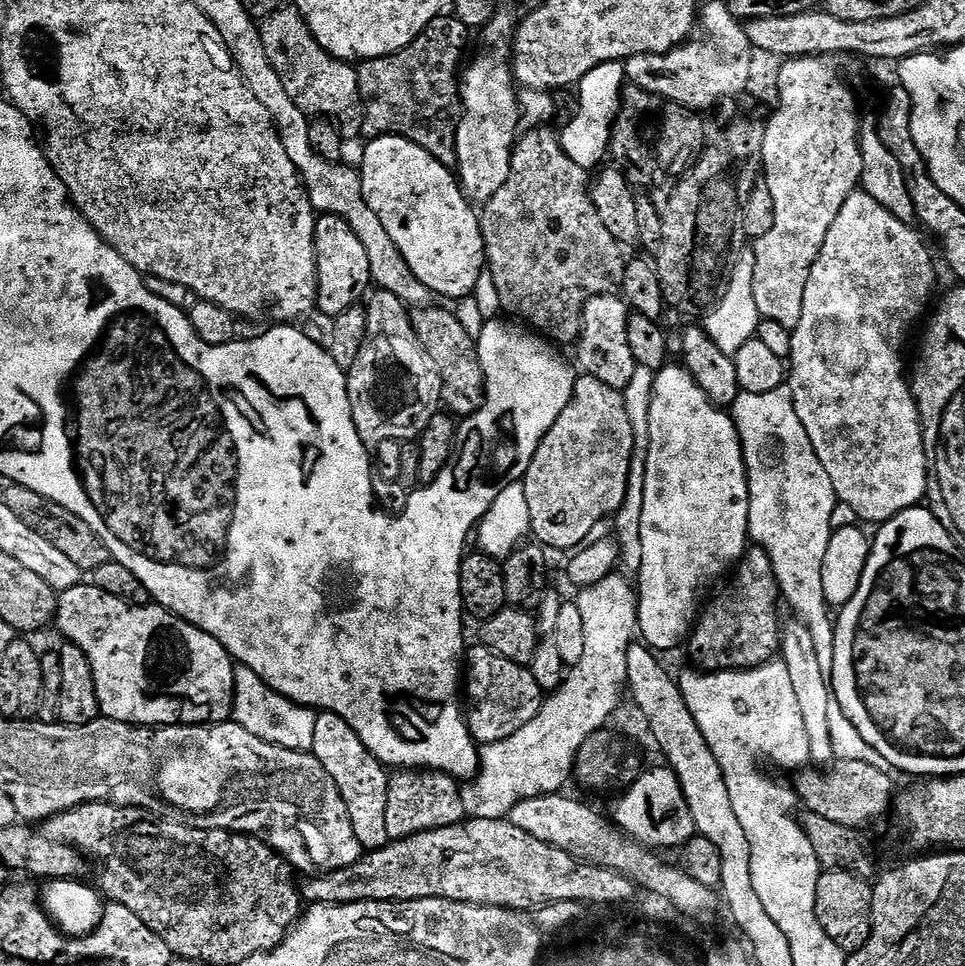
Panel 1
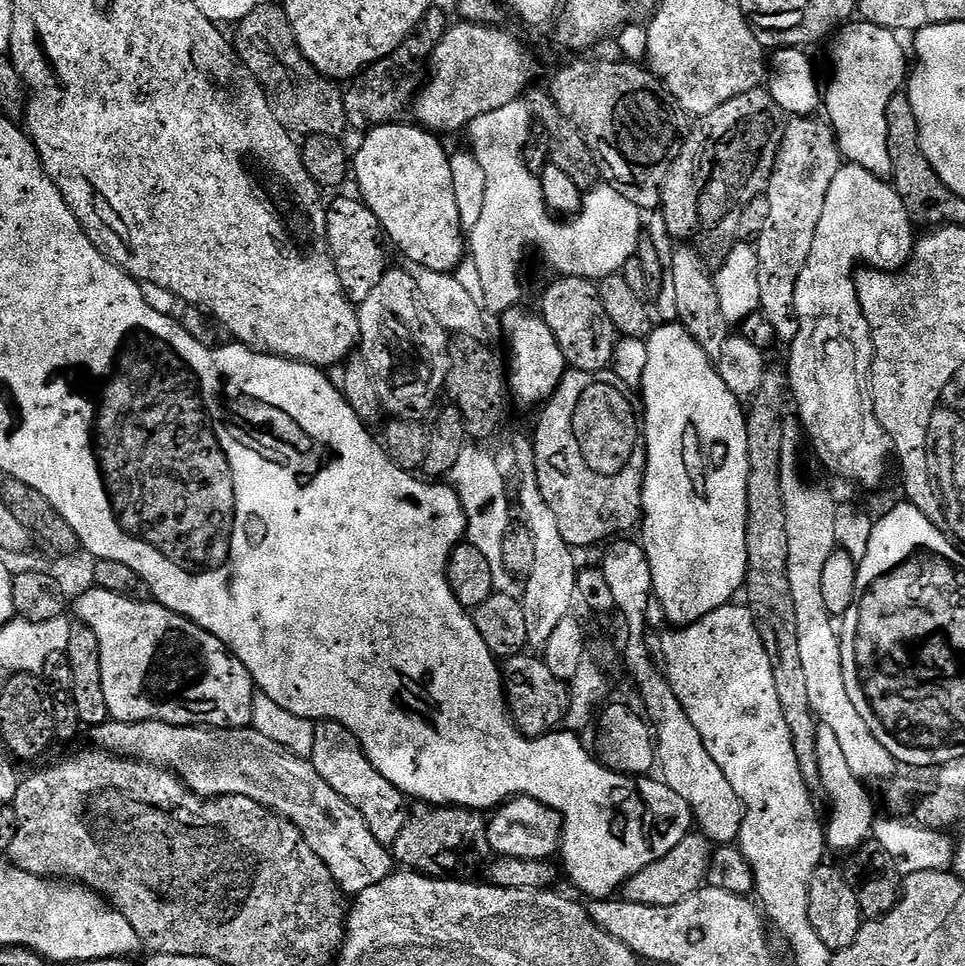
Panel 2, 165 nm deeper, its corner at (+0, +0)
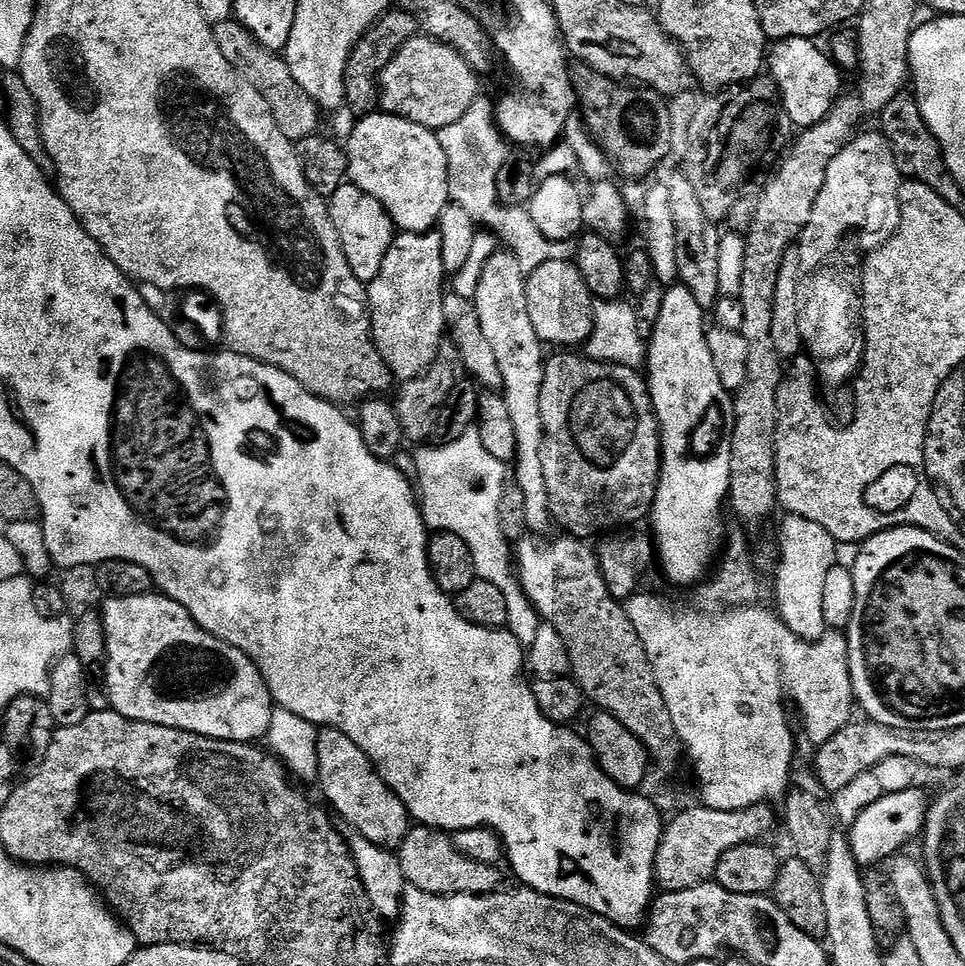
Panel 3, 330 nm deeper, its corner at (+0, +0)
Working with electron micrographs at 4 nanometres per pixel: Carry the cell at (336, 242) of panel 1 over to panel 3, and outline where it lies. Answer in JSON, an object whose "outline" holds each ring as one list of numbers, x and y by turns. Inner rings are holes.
{"outline":[[345,182,330,197,328,213,334,222,334,230,338,230,346,262,350,262,350,270,354,270,354,278,358,278,366,286,374,278,378,278,378,270,382,270,394,239,394,225,387,210,382,202,378,202,378,198,370,198,370,194,366,194,366,190,362,190,357,184]]}

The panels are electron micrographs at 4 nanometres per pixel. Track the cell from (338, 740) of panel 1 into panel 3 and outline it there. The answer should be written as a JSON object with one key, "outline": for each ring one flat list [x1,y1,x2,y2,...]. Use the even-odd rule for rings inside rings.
{"outline":[[321,727,318,731,318,762,318,788,324,791,331,811,341,821,344,819,353,824,355,831,370,842,389,850,399,849,412,831,414,821,398,794,394,794,394,790,390,790,388,783,380,777,372,759,353,740,346,738,342,730]]}

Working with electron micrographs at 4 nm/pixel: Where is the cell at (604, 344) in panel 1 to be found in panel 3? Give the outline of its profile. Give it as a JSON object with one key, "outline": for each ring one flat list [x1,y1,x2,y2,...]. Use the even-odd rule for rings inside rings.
{"outline":[[551,260,527,273,526,306,530,306,530,322,545,345,561,344,561,349,572,350,575,344,587,345,592,337,596,325,594,297,572,260]]}

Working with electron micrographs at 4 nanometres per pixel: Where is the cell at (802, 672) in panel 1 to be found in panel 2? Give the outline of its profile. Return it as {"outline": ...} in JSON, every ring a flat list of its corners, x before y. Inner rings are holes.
{"outline":[[820,724,816,729,818,738,818,780,824,783,828,804,832,807,832,817,826,820,826,844,829,849,855,853,860,845,869,843,872,826,878,819,878,812,872,805,872,796,867,792,865,781,859,780,846,763,842,746,830,726]]}

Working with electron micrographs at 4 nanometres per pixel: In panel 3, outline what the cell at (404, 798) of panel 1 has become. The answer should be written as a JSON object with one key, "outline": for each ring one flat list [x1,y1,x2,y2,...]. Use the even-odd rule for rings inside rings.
{"outline":[[413,827,407,840,400,845,398,855,405,881,426,894,491,896,493,892,499,892,505,887,504,876,499,872,499,867,471,860,466,854,462,854,449,833,441,832,438,828]]}

